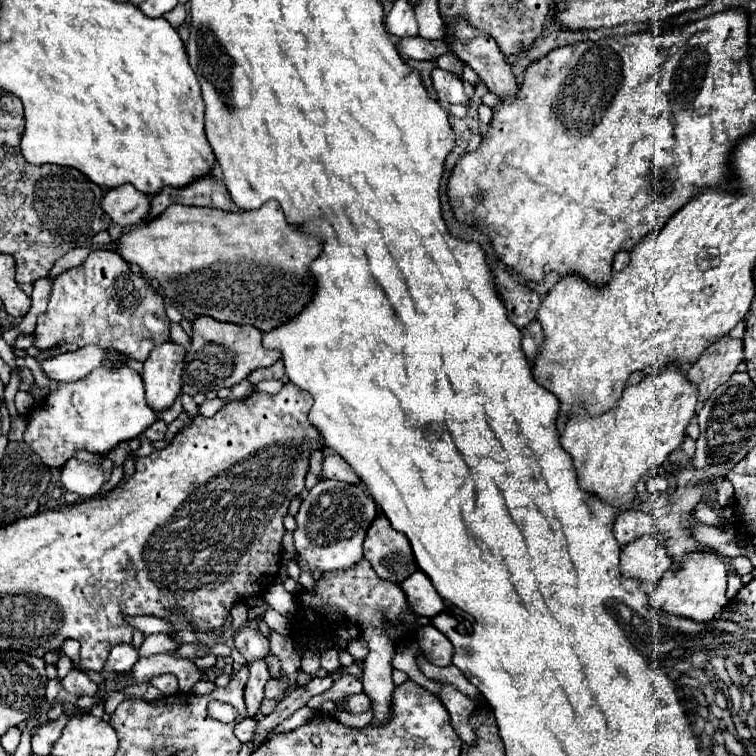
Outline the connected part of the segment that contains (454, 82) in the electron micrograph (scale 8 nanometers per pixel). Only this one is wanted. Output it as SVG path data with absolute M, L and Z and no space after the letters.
M434 68L432 70L432 84L434 84L440 100L448 100L454 104L466 104L468 102L468 96L464 94L462 80L454 72Z

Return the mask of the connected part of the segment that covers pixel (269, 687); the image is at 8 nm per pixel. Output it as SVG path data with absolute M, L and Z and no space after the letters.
M270 678L268 684L266 684L266 698L280 702L280 700L284 698L286 688L288 688L288 680L286 680L286 678L284 678L284 680L274 680L274 678Z

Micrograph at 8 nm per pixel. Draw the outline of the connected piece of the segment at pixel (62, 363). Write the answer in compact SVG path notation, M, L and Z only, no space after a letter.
M84 346L84 348L78 348L74 352L46 358L40 362L40 368L52 380L76 382L76 380L84 378L86 374L90 374L92 368L96 368L108 360L118 362L118 364L122 362L122 358L106 354L106 350L102 350L100 346Z

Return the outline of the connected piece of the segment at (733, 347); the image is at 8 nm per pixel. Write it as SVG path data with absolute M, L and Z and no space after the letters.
M722 336L716 340L706 352L694 362L688 370L688 380L698 384L700 388L700 398L698 402L702 404L710 392L714 392L716 386L724 384L732 372L736 372L736 366L744 360L744 344L738 338Z

